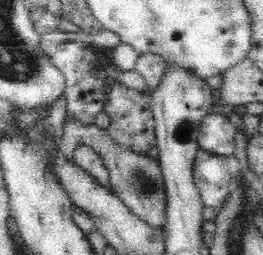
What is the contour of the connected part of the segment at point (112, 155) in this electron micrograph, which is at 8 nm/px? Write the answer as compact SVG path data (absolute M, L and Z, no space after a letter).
M68 116L64 118L63 133L56 144L67 159L74 158L74 150L77 145L86 144L95 150L102 158L106 169L110 174L112 192L116 194L135 216L147 222L151 227L162 227L165 223L165 185L160 164L149 155L141 155L131 151L129 147L119 147L117 141L113 141L107 135L107 129L97 127L95 124L85 124Z

